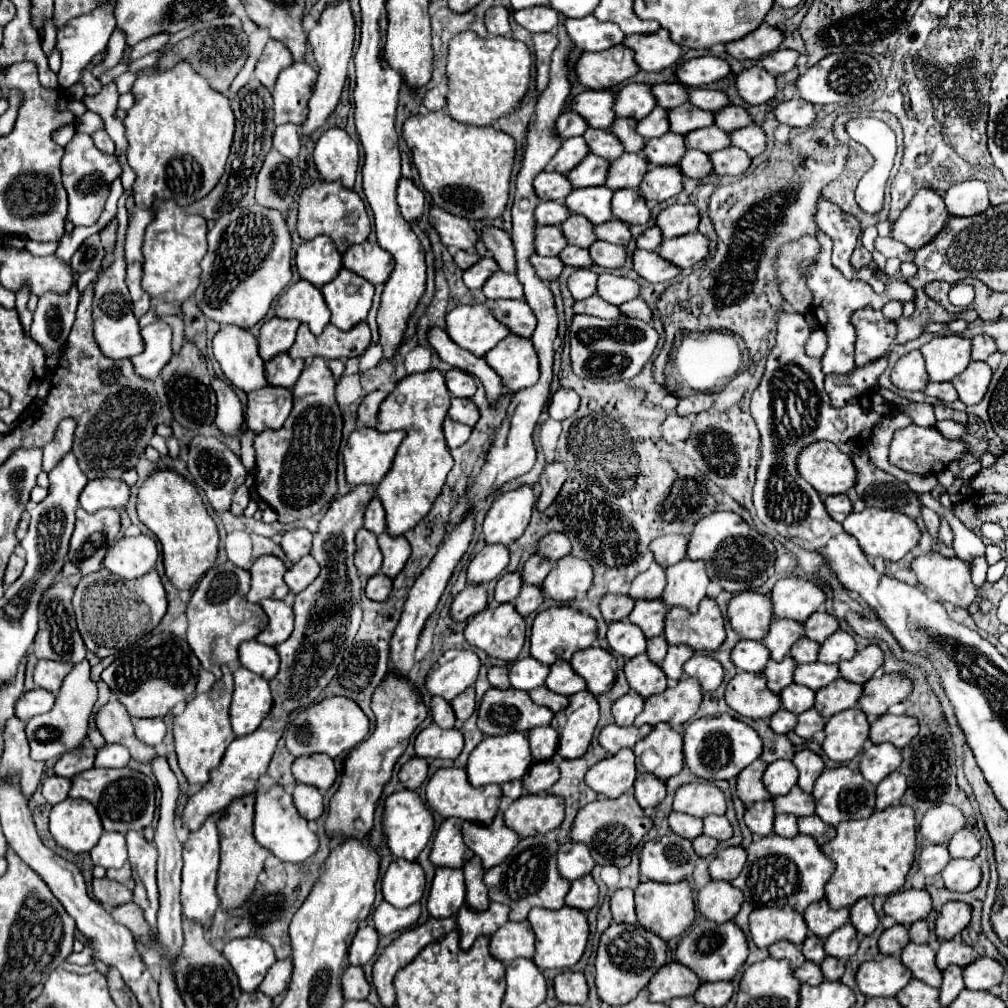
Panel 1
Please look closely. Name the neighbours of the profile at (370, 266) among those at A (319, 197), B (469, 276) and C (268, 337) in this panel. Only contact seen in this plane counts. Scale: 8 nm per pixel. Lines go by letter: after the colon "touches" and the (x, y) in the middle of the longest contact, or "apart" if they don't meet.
A: touches (354, 244)
B: apart
C: apart

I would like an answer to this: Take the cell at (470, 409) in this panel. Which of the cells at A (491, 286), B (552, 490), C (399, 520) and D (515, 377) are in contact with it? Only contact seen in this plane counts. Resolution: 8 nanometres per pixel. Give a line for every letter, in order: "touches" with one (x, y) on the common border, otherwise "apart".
A: apart
B: apart
C: touches (449, 406)
D: apart

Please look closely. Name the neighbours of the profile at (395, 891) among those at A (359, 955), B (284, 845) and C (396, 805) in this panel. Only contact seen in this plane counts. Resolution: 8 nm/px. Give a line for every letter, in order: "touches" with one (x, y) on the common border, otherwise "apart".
A: apart
B: apart
C: touches (404, 859)

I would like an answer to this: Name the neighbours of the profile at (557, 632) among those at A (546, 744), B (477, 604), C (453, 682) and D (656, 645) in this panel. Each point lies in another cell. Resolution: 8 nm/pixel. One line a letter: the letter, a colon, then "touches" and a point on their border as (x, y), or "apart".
A: apart
B: apart
C: apart
D: apart

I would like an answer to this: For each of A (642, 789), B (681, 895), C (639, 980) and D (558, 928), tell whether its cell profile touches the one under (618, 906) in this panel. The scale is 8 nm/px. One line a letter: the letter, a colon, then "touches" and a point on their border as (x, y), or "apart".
A: apart
B: touches (634, 907)
C: touches (624, 922)
D: apart

